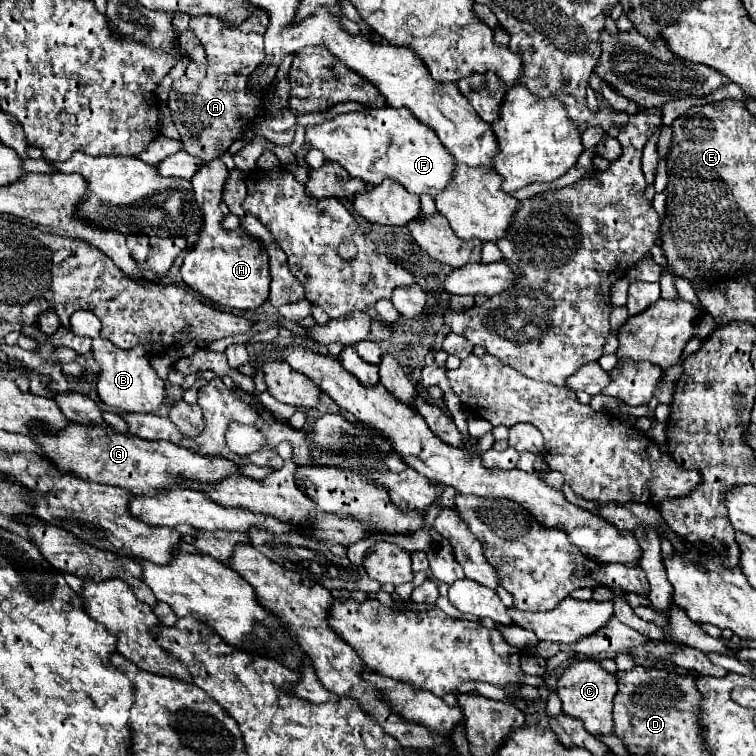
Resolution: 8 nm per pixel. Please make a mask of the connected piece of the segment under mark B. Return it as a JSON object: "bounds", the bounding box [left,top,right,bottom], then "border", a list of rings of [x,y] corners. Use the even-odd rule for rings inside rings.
{"bounds":[93,338,167,412],"border":[[[95,338],[93,354],[101,368],[97,394],[105,406],[109,406],[113,412],[155,412],[161,408],[163,400],[167,398],[165,382],[149,366],[149,356],[145,354],[143,348],[119,350],[113,344],[109,344],[109,340]]]}

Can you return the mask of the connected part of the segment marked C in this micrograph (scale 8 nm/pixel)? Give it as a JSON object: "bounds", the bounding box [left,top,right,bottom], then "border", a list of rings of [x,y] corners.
{"bounds":[557,660,617,734],"border":[[[585,660],[585,662],[575,662],[571,664],[557,680],[557,696],[563,702],[563,712],[575,718],[581,718],[585,728],[591,734],[613,734],[613,698],[617,692],[617,678],[609,672],[605,672],[597,662]]]}

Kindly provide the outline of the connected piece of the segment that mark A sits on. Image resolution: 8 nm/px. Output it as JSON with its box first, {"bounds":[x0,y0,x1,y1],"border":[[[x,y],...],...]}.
{"bounds":[167,10,269,162],"border":[[[261,10],[239,26],[221,24],[211,16],[191,18],[189,30],[199,38],[207,52],[207,76],[199,84],[187,78],[173,82],[167,100],[183,148],[191,156],[197,156],[203,162],[215,160],[231,146],[231,142],[237,140],[243,128],[253,126],[253,110],[257,104],[255,100],[247,100],[247,76],[263,62],[263,34],[267,30],[267,22],[269,18]]]}

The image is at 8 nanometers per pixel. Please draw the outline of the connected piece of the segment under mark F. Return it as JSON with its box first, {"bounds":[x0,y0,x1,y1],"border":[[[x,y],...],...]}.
{"bounds":[305,108,455,196],"border":[[[371,108],[365,112],[349,112],[349,114],[341,114],[337,118],[331,118],[327,122],[323,122],[321,126],[315,128],[307,128],[305,132],[305,142],[309,142],[313,148],[319,148],[325,154],[325,160],[329,162],[339,162],[349,176],[353,178],[361,178],[367,184],[379,184],[385,178],[397,180],[399,184],[403,184],[409,192],[415,194],[429,194],[429,196],[437,196],[441,194],[443,188],[447,188],[449,180],[453,180],[453,172],[455,172],[455,160],[449,154],[449,150],[443,148],[443,144],[437,140],[437,134],[421,124],[407,108]]]}

